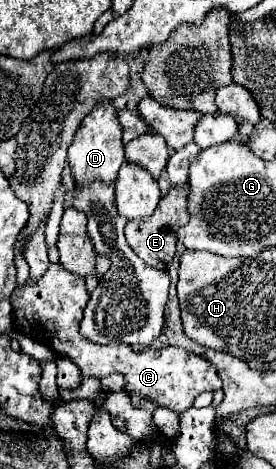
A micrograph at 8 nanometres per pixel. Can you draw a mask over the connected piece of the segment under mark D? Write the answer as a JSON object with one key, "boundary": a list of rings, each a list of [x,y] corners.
{"boundary":[[[104,101],[96,105],[96,109],[84,117],[82,125],[78,127],[72,145],[68,147],[68,163],[74,175],[74,181],[78,185],[86,185],[94,179],[116,183],[118,169],[124,163],[124,143],[122,143],[122,131],[118,121],[118,111],[112,105],[112,101]]]}

